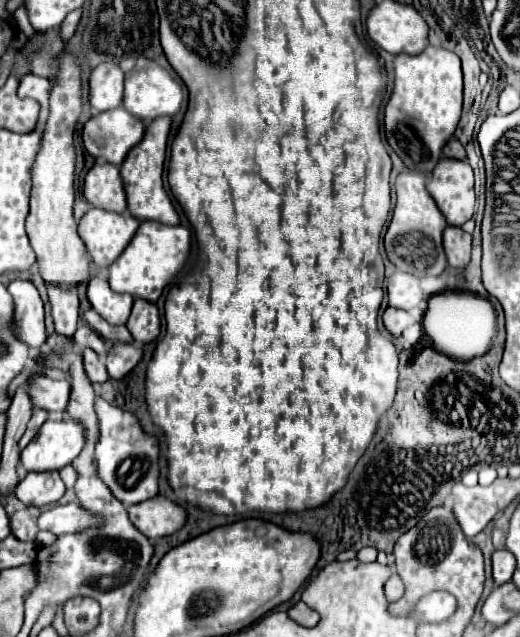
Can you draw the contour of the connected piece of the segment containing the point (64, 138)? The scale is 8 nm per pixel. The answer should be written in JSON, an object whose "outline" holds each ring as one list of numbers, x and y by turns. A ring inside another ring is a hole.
{"outline":[[62,55,58,81,50,95,50,117,42,137,40,153,32,167,32,197,30,215,26,219,26,233,36,253,36,263,42,279,48,285,60,289,76,289,78,283,90,275,90,259,86,247,76,233,76,221,72,215,74,203,74,137,72,127,78,121,82,109,82,83,80,63,74,55]]}

